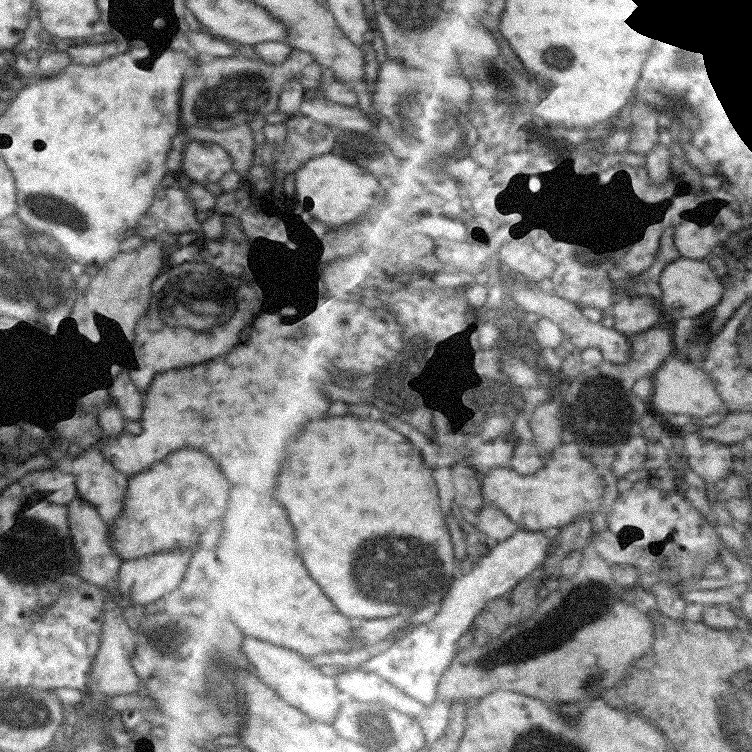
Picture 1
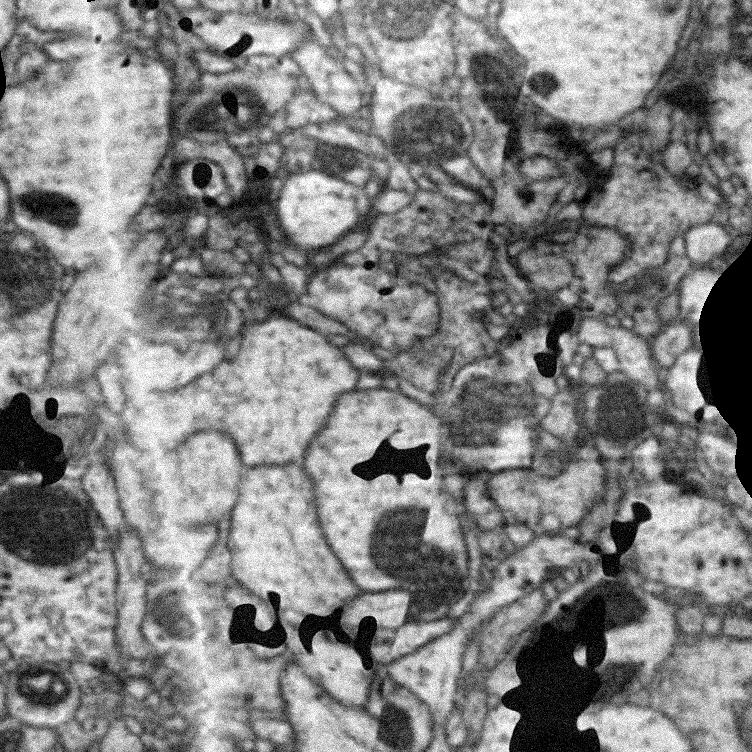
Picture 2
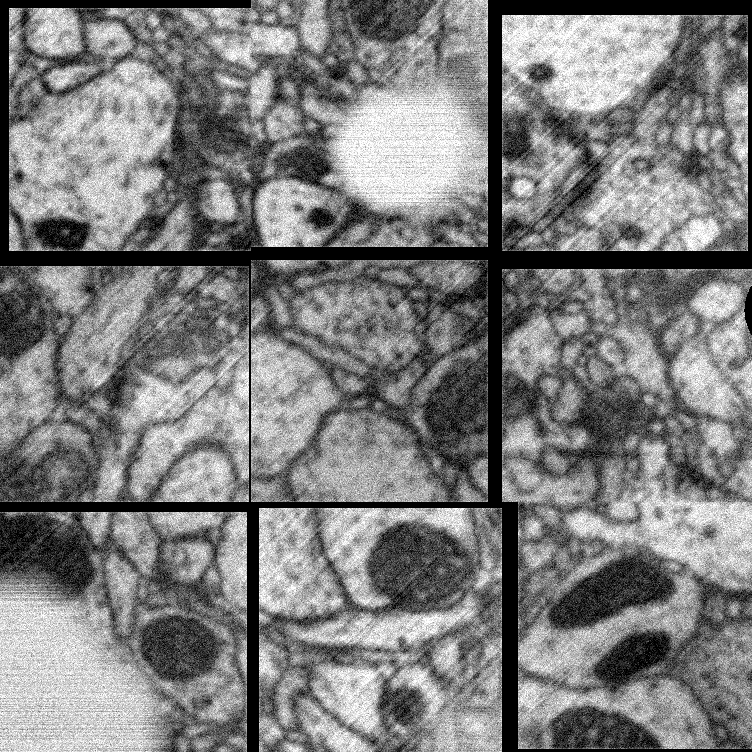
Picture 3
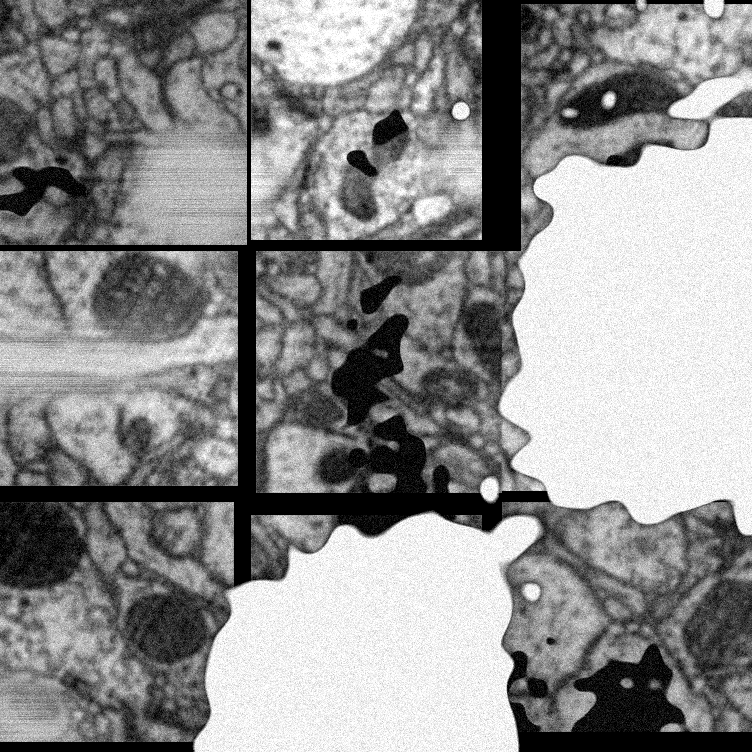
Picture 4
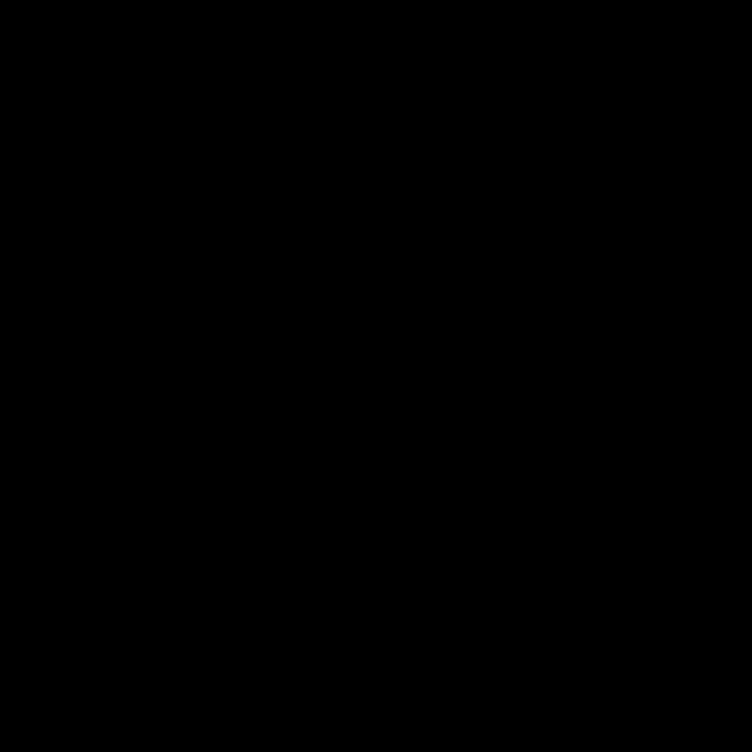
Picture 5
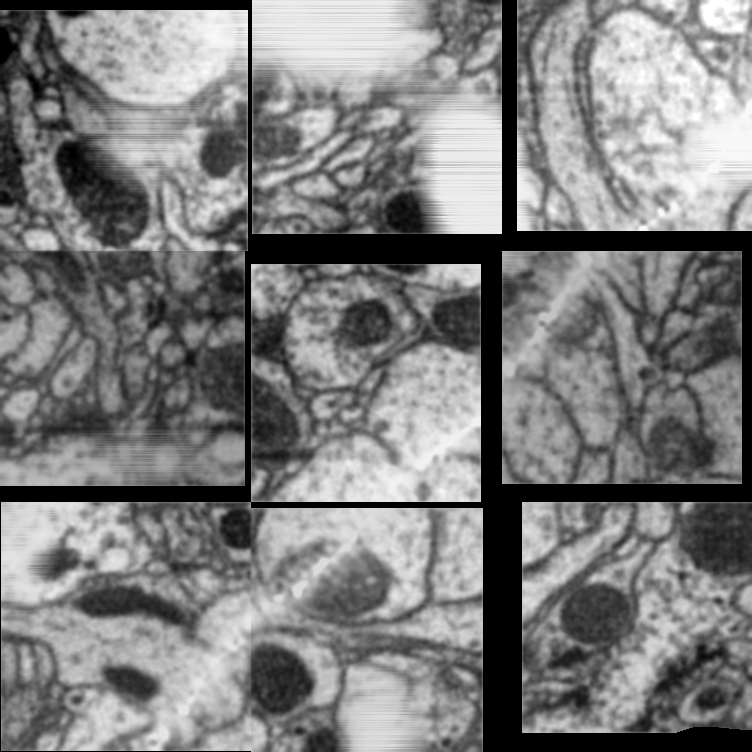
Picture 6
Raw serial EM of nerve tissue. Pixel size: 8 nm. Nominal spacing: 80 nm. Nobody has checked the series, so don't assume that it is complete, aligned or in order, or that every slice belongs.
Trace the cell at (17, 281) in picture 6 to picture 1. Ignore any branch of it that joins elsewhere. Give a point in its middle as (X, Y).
(688, 288)

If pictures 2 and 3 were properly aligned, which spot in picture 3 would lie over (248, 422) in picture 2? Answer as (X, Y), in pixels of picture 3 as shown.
(241, 445)

